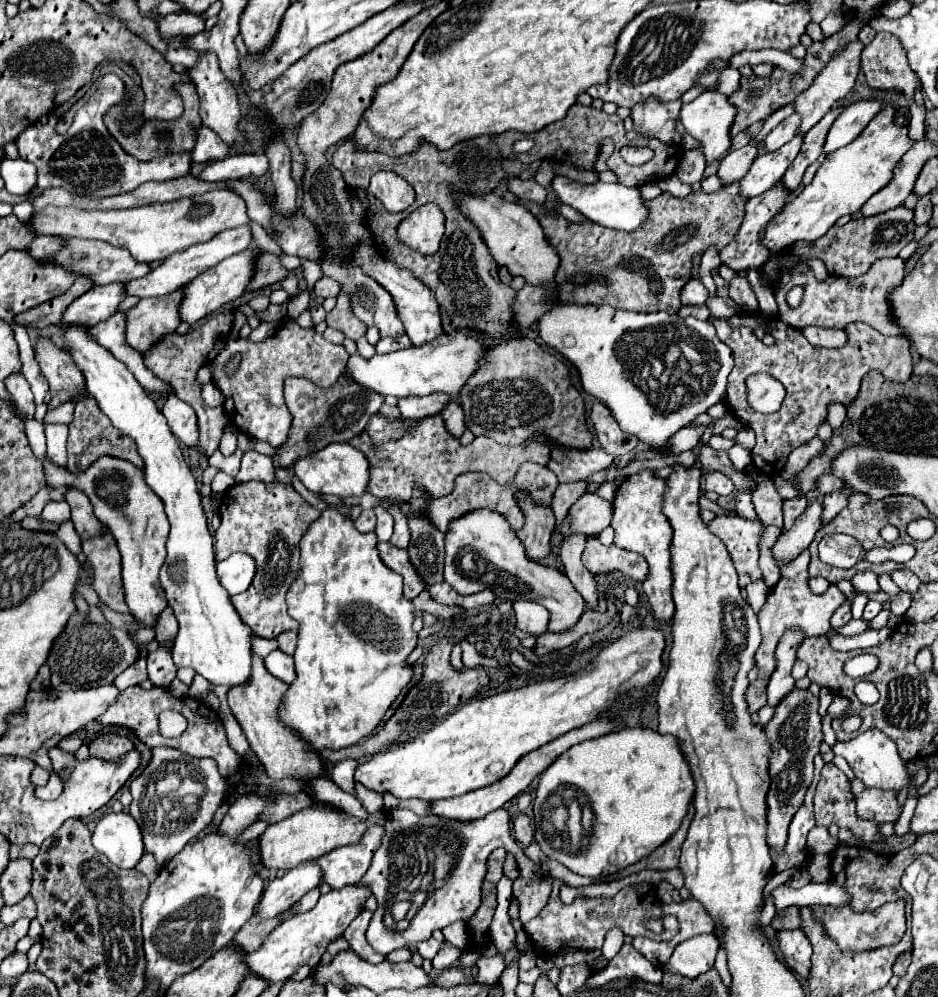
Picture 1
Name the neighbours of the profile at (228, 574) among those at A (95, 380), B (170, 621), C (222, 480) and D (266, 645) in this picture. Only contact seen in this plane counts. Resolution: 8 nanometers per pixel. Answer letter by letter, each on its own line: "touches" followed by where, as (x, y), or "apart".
A: touches (219, 580)
B: apart
C: apart
D: apart

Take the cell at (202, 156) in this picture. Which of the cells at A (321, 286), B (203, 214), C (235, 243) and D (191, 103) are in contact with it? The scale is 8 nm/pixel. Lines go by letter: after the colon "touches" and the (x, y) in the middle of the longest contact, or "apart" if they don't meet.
A: apart
B: apart
C: apart
D: touches (197, 139)

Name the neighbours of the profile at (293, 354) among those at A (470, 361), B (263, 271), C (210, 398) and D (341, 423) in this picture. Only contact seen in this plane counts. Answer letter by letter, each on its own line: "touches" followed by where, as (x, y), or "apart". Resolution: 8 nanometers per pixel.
A: touches (346, 364)
B: apart
C: touches (219, 390)
D: touches (287, 405)

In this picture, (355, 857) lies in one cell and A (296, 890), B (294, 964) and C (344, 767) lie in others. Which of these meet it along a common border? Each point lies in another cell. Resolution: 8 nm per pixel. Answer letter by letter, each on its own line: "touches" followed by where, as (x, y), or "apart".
A: touches (321, 869)
B: touches (345, 885)
C: apart

